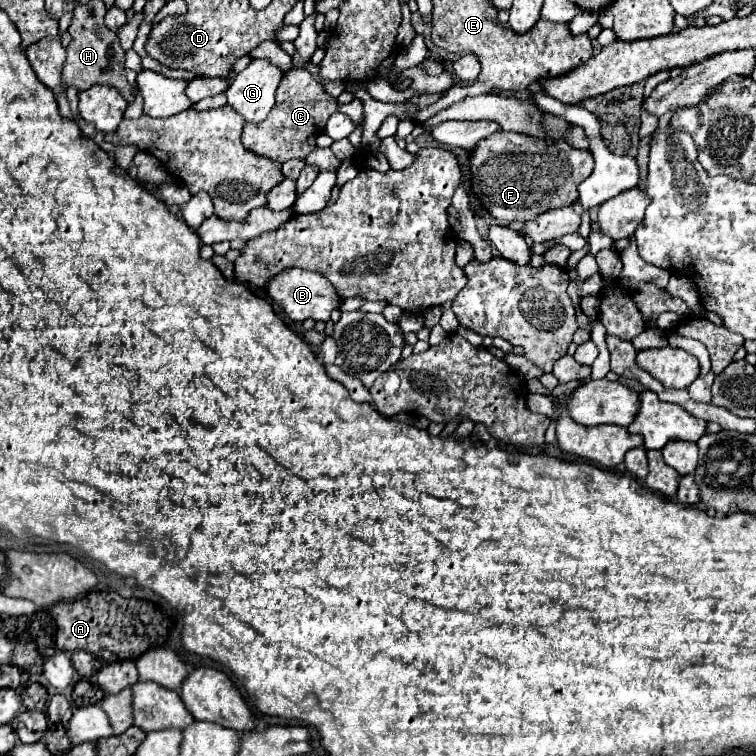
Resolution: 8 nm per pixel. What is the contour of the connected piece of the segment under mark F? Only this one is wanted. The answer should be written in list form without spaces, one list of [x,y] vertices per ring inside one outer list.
[[[492,133],[478,141],[468,159],[468,189],[498,221],[532,221],[550,209],[570,207],[578,201],[578,185],[592,173],[590,151],[570,147],[566,141],[546,141],[524,133]]]

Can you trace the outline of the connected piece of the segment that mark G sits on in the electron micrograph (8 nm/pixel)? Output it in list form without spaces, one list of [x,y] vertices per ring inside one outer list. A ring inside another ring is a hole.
[[[252,59],[250,65],[238,73],[226,91],[228,103],[248,121],[258,123],[274,107],[274,93],[282,79],[282,69],[268,59]]]

